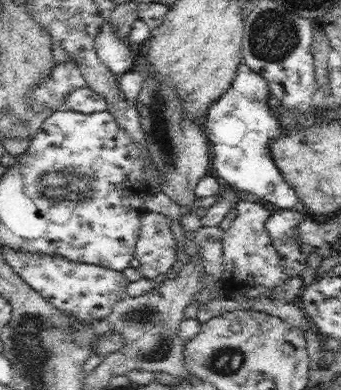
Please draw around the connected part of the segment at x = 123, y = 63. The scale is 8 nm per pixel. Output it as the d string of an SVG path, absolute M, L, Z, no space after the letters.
M110 20L101 26L99 34L95 36L94 47L105 66L108 66L108 69L117 77L131 70L133 66L131 48L117 36Z

